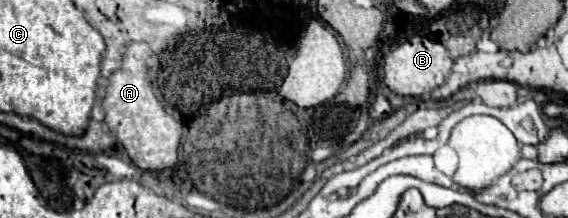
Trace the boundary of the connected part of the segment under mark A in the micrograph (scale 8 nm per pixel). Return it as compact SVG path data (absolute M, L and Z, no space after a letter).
M132 42L126 48L122 66L108 78L106 96L102 98L102 108L104 108L104 124L122 142L130 160L142 170L156 172L172 168L176 164L182 132L180 124L170 114L164 112L162 104L156 100L152 92L152 84L148 80L148 72L144 66L148 56L150 50L144 42Z

